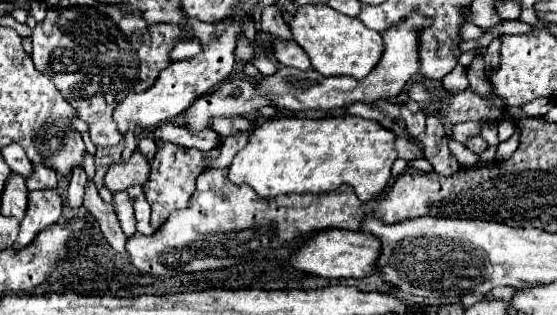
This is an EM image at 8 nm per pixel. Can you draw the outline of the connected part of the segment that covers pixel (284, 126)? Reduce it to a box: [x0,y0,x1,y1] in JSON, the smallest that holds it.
[228,115,396,203]

